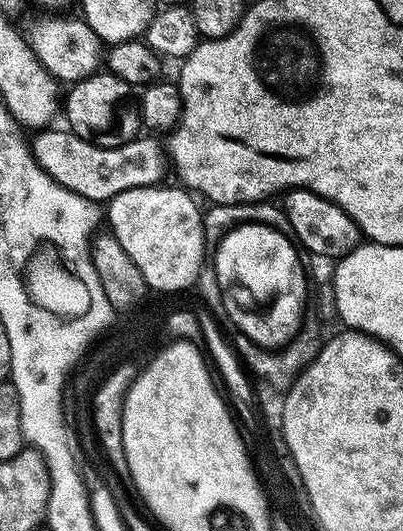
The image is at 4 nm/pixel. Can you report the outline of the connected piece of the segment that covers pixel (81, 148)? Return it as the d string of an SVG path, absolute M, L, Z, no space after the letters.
M49 127L39 130L30 150L35 162L53 177L58 184L85 199L109 201L128 189L153 187L163 182L162 174L168 171L164 149L152 137L139 137L119 147L101 147L84 141L69 129Z

